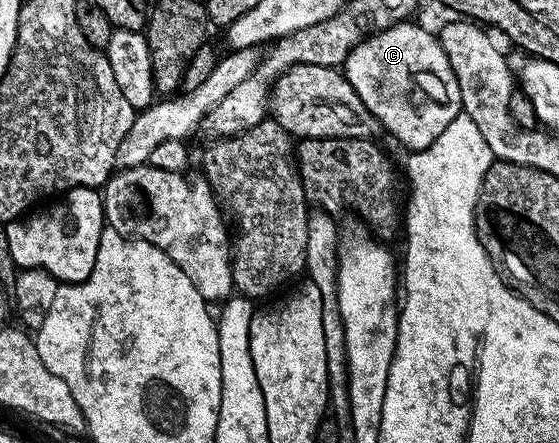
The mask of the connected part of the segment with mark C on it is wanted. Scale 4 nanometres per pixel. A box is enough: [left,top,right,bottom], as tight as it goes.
[345,21,461,152]

